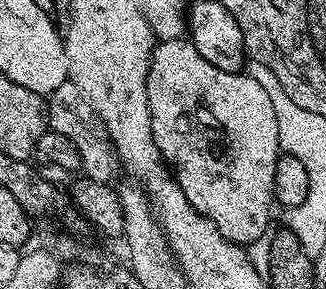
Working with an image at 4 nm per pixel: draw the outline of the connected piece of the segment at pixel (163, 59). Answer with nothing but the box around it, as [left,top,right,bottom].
[147,38,281,246]

